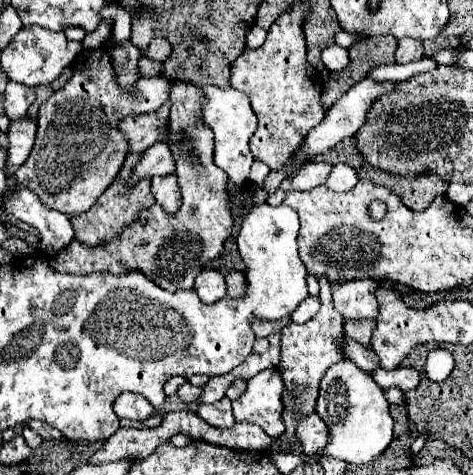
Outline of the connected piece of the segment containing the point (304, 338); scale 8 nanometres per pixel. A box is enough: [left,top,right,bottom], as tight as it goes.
[275,278,345,456]

